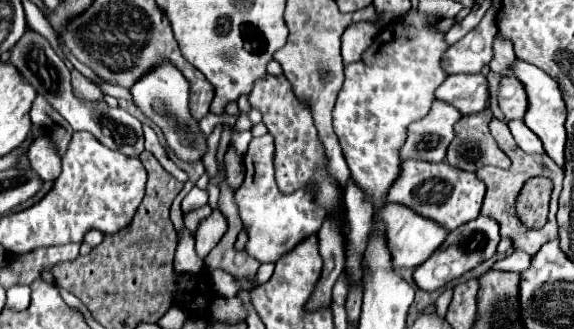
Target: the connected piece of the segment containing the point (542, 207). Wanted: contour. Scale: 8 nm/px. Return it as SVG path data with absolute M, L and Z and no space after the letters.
M529 178L519 196L517 196L517 218L531 230L541 228L547 222L549 212L549 198L551 198L553 184L549 178Z

